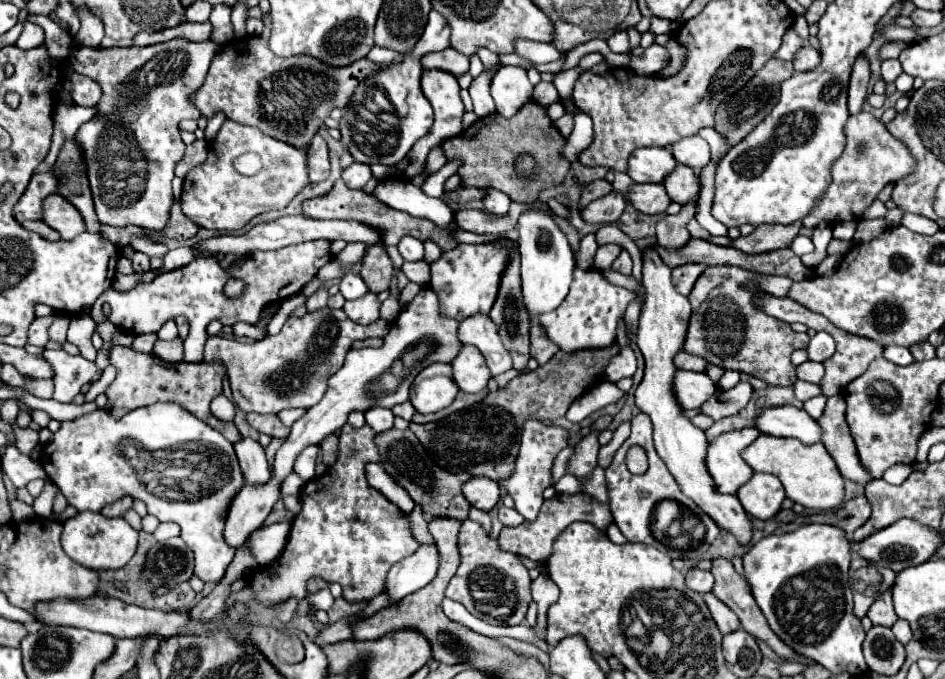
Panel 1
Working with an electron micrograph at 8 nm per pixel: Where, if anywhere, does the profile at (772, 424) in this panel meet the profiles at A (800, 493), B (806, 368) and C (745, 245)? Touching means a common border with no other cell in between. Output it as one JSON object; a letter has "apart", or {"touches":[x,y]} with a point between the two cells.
{"A":{"touches":[790,437]},"B":"apart","C":"apart"}

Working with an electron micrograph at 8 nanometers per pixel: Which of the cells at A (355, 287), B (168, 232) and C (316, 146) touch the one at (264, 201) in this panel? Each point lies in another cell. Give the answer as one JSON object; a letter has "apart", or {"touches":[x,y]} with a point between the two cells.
{"A":"apart","B":{"touches":[186,216]},"C":{"touches":[306,167]}}

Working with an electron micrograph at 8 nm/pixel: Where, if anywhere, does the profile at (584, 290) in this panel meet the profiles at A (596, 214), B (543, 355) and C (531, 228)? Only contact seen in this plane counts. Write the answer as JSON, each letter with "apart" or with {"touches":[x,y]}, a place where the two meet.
{"A":"apart","B":{"touches":[547,334]},"C":{"touches":[563,301]}}

